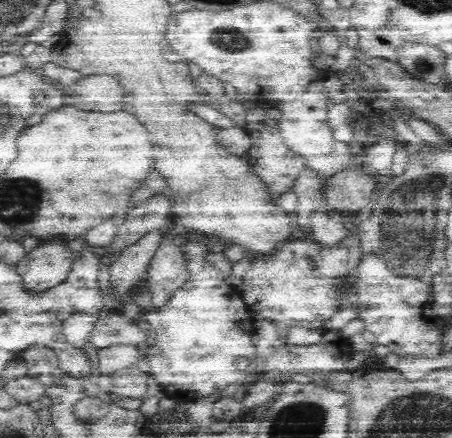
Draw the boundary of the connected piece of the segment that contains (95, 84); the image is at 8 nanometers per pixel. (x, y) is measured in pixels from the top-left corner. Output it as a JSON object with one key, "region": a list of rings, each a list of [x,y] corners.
{"region":[[[107,74],[84,76],[74,85],[64,88],[66,105],[82,111],[112,113],[122,109],[124,92],[120,83]]]}

